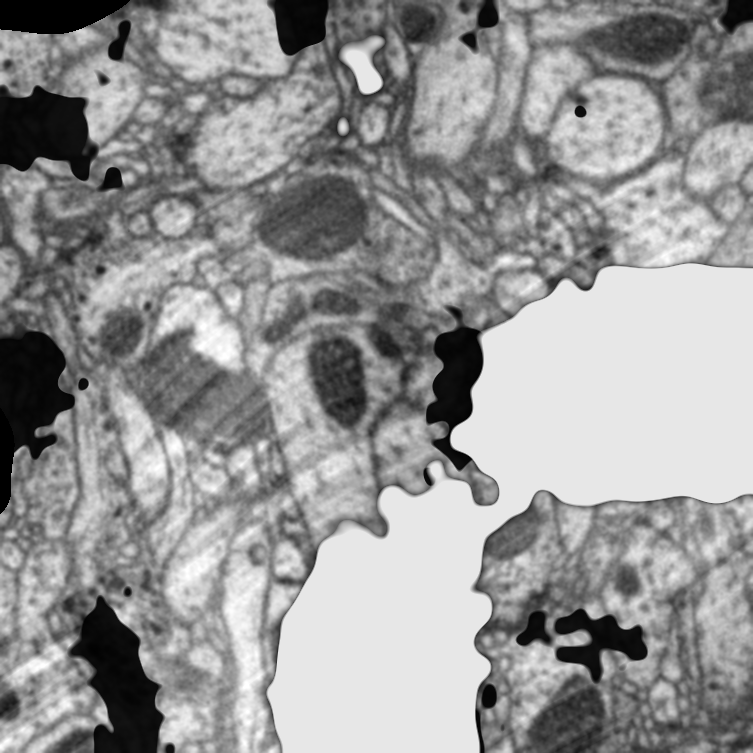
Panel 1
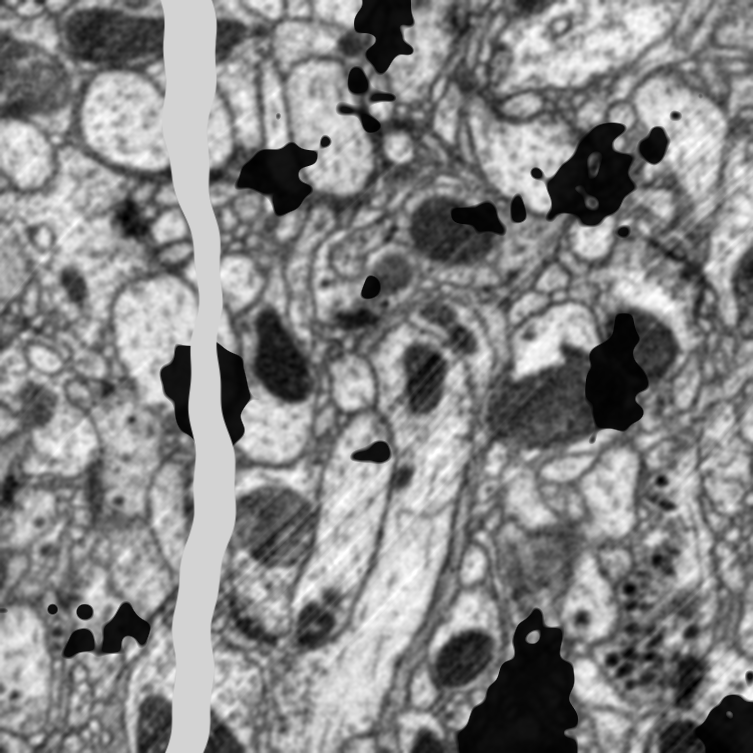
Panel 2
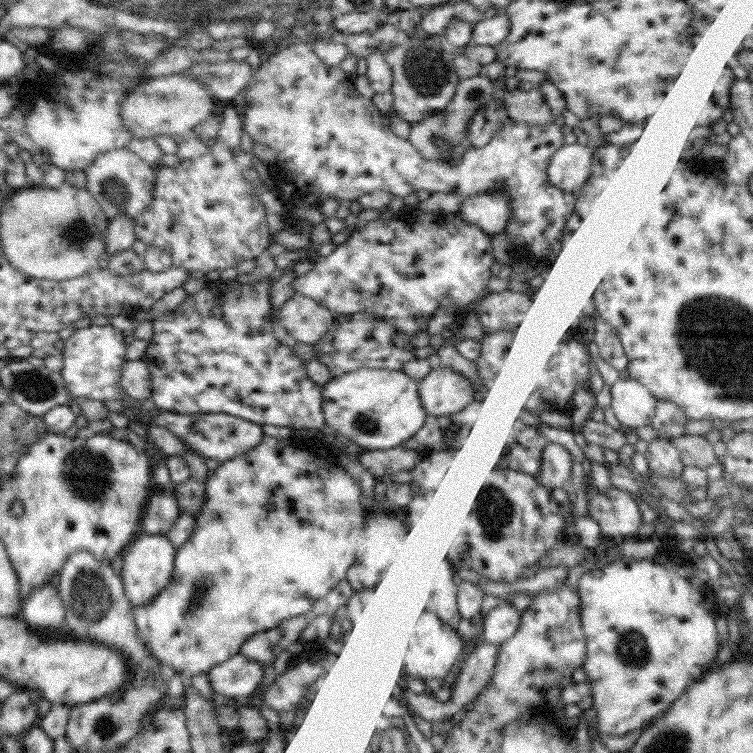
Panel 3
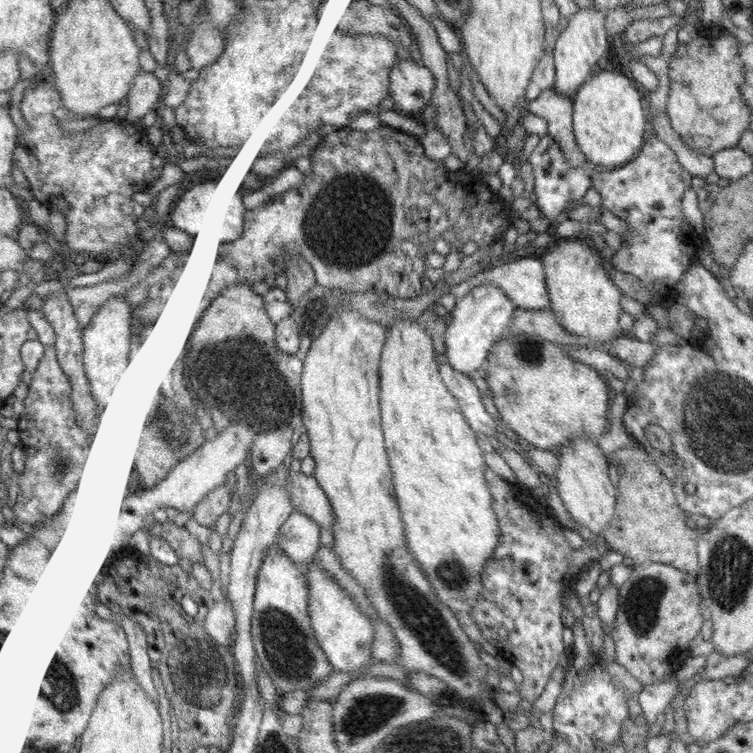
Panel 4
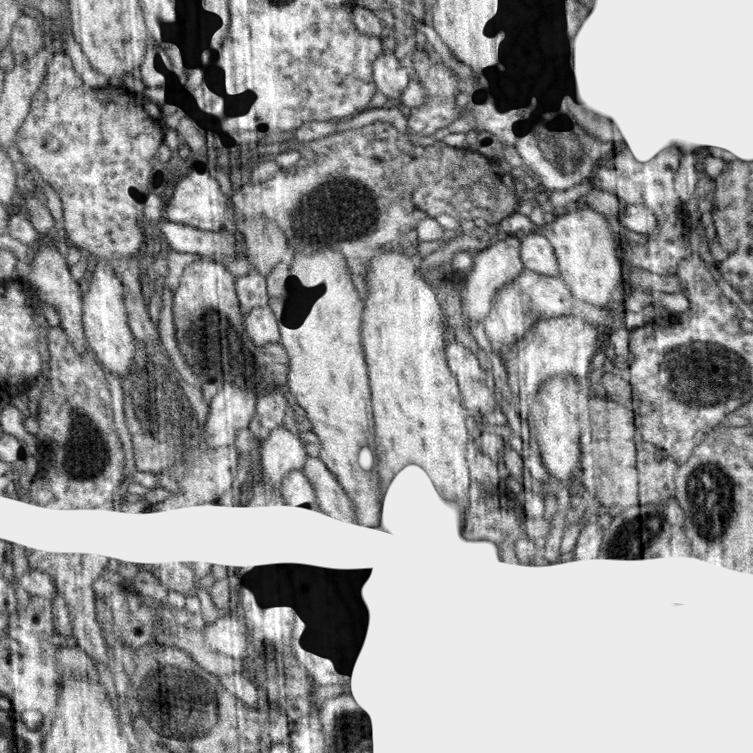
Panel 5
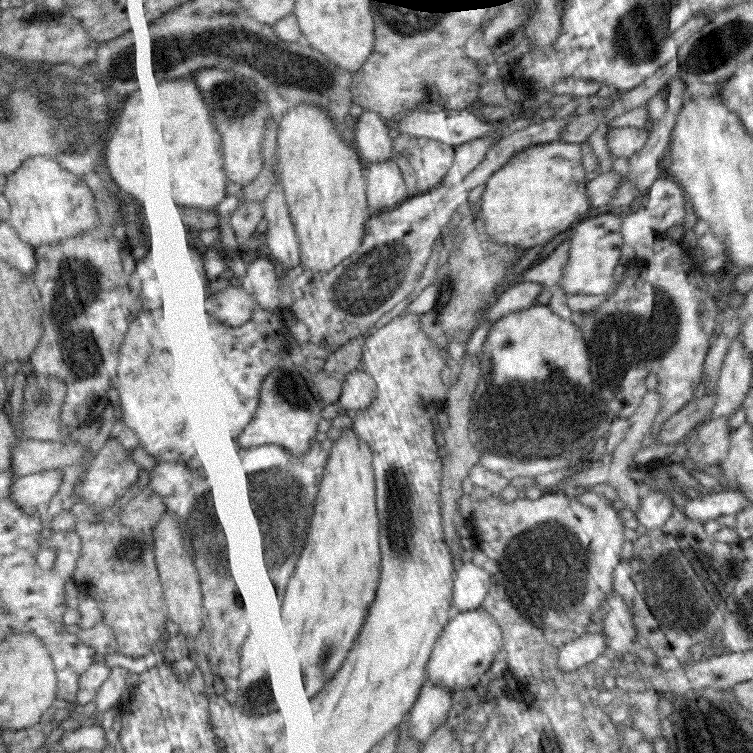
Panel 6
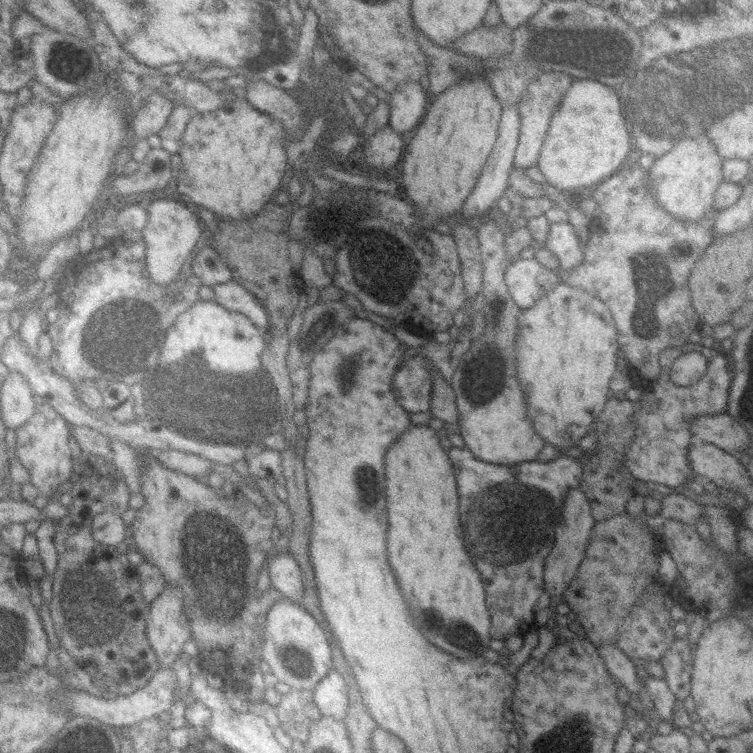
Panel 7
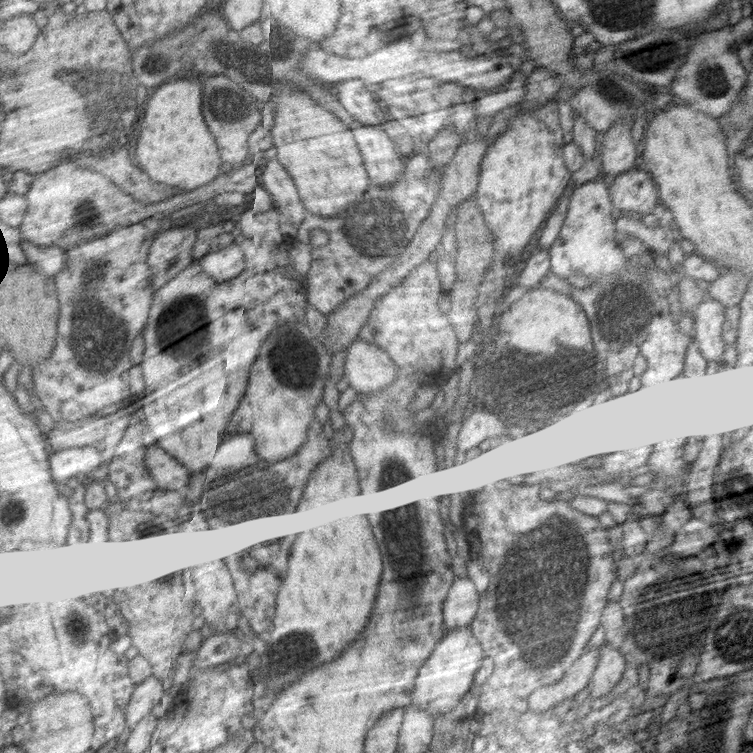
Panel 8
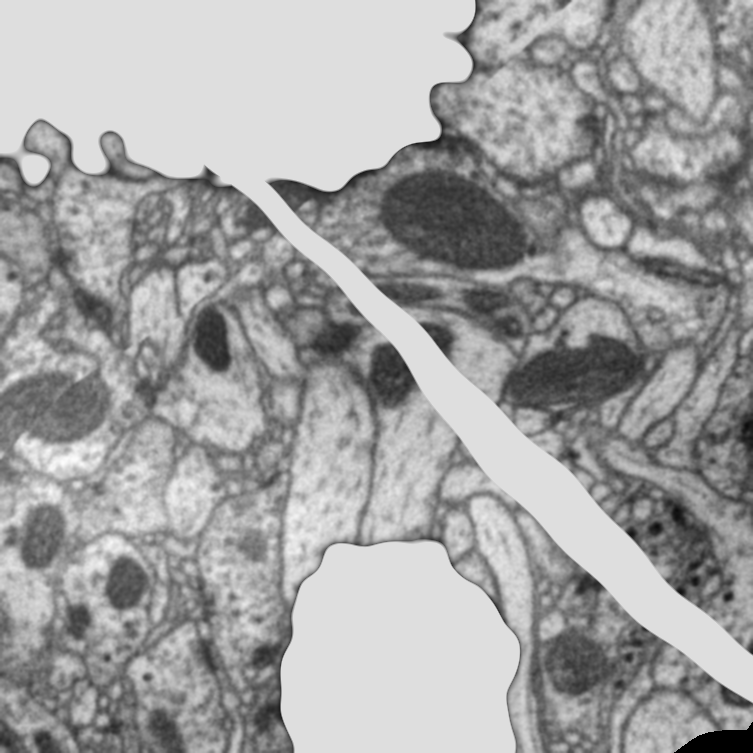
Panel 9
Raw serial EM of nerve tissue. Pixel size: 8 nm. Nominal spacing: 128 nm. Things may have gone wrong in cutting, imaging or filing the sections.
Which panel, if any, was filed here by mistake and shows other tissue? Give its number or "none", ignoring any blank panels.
3

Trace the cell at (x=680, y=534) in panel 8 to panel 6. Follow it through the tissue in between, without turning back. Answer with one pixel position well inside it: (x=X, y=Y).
(x=726, y=502)

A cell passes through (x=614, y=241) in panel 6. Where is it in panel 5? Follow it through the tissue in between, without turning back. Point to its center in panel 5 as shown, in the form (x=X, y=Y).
(x=197, y=201)

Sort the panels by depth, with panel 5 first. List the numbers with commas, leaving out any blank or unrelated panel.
5, 4, 9, 1, 2, 7, 6, 8

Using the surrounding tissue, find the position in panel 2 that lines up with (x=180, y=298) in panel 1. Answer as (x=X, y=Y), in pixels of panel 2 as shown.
(x=575, y=312)

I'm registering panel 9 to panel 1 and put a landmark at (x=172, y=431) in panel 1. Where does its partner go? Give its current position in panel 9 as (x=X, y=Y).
(x=610, y=407)

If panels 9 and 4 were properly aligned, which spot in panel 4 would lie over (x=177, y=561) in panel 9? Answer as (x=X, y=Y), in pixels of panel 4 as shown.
(x=599, y=577)

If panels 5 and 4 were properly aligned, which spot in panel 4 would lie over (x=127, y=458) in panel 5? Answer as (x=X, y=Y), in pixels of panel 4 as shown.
(x=137, y=479)

